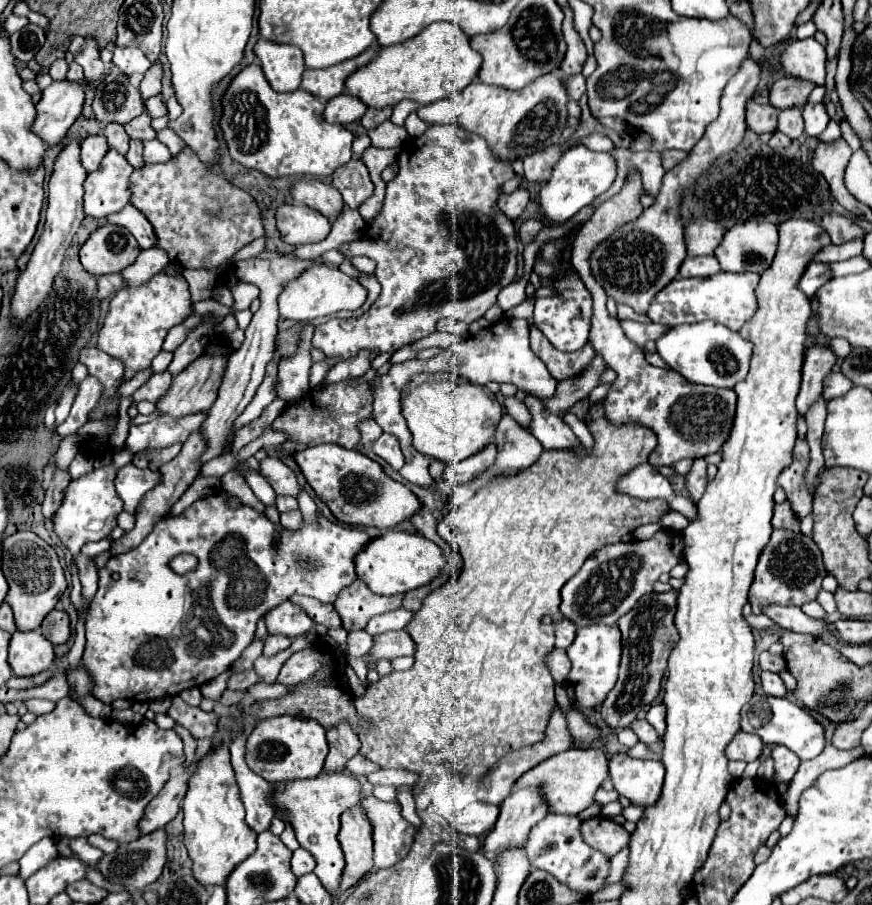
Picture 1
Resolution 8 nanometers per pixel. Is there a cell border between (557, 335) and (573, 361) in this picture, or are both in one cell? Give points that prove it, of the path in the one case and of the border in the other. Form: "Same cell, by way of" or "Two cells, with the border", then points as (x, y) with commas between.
Two cells, with the border (534, 325), (545, 335), (545, 338), (553, 345), (553, 348), (561, 352), (576, 352), (588, 343)

